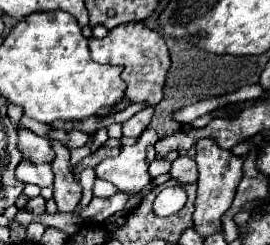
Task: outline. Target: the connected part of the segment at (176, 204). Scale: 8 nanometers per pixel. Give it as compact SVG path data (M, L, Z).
M180 186L168 187L156 196L153 211L159 217L168 217L179 212L186 201L187 195L183 188Z

